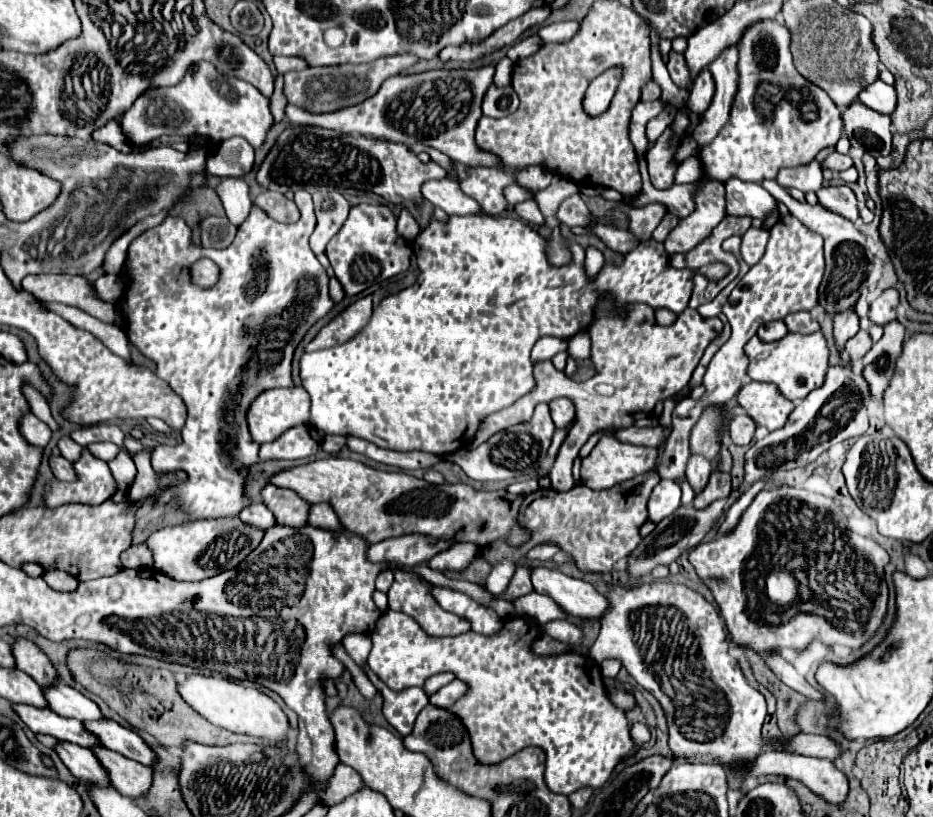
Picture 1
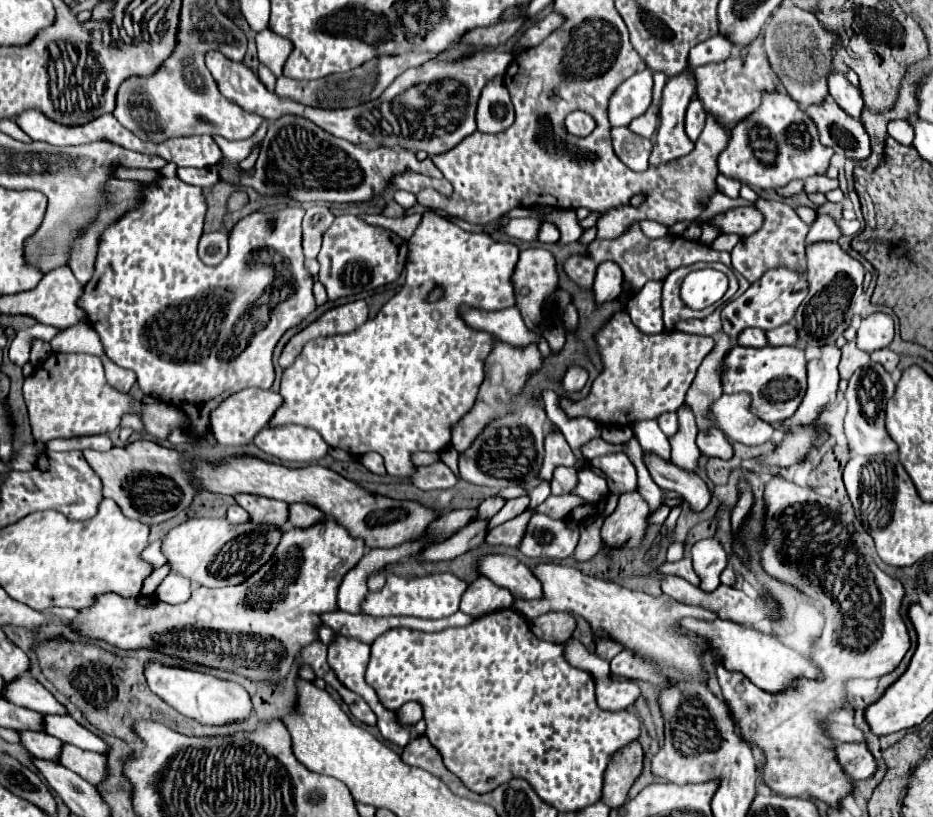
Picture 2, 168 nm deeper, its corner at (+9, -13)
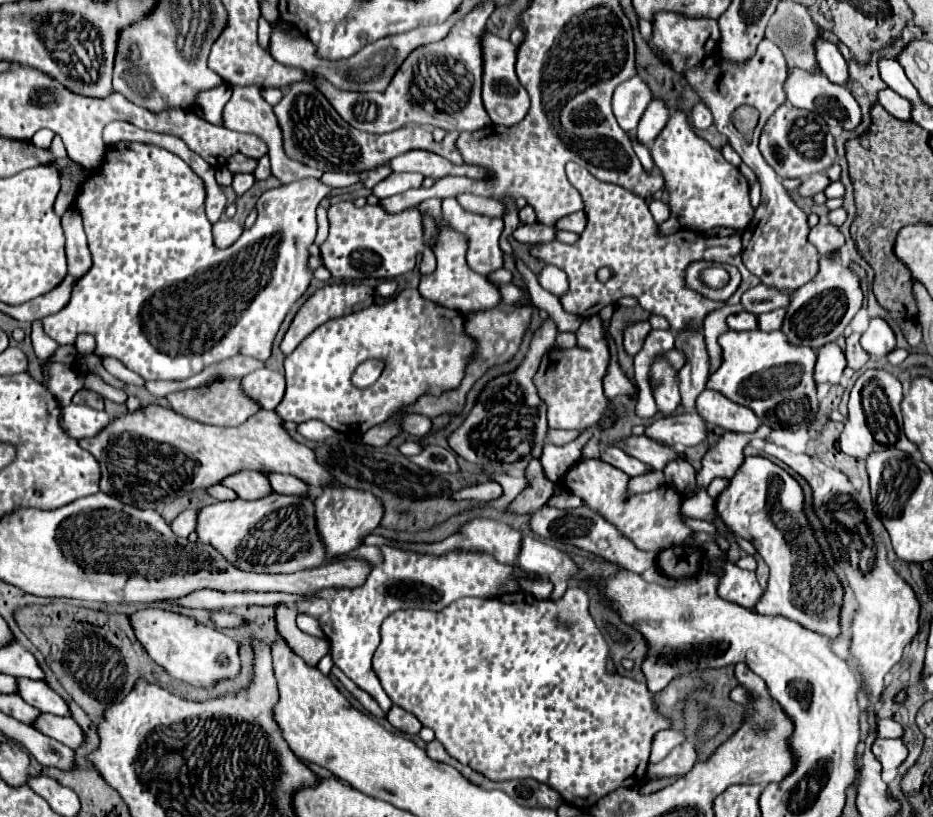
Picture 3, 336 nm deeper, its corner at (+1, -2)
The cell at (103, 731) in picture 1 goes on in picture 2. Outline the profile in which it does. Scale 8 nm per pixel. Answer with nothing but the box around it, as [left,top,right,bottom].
[43,715,109,755]

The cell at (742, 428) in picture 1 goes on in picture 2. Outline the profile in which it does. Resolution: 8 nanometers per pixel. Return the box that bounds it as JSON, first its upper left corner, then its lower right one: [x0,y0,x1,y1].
[697,427,733,459]

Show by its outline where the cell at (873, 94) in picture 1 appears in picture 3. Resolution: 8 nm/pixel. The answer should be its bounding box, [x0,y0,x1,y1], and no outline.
[817,40,849,86]

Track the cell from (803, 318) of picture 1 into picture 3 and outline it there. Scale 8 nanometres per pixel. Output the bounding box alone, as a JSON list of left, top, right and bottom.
[759,308,785,332]

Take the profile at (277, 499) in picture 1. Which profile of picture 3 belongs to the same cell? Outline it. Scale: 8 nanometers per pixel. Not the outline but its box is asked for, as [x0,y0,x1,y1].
[223,472,273,500]

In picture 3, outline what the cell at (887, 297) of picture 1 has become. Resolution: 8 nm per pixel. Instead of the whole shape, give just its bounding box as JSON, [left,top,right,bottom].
[861,318,895,358]

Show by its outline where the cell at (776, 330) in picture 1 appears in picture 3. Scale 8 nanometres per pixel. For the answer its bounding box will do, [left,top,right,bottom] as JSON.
[727,312,759,332]

